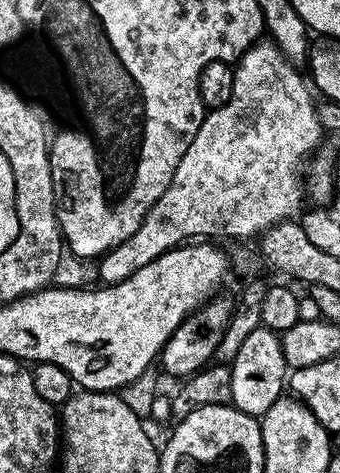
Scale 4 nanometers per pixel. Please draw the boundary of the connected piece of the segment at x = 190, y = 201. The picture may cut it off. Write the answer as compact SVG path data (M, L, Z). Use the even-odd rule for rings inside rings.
M261 40L245 52L235 67L231 98L224 106L207 111L200 130L196 130L196 138L192 138L192 146L184 150L184 158L180 158L180 166L176 166L176 174L172 174L168 190L164 190L152 210L148 210L144 222L140 222L140 230L97 261L98 280L103 285L119 284L132 278L132 274L144 270L148 262L195 238L228 236L234 238L230 240L244 240L242 238L261 235L273 225L301 213L300 208L306 202L306 184L303 177L302 180L298 177L300 164L318 150L324 131L317 115L316 100L312 98L313 91L299 72L297 65L291 63L272 40Z

